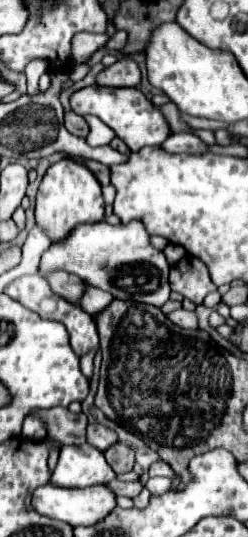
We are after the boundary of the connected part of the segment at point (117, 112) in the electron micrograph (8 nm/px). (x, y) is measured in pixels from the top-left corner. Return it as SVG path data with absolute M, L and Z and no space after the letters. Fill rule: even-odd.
M93 84L71 94L71 110L79 116L97 116L131 148L131 152L137 152L143 146L163 144L165 138L171 136L165 116L157 106L153 106L151 100L145 98L139 88L107 88Z

